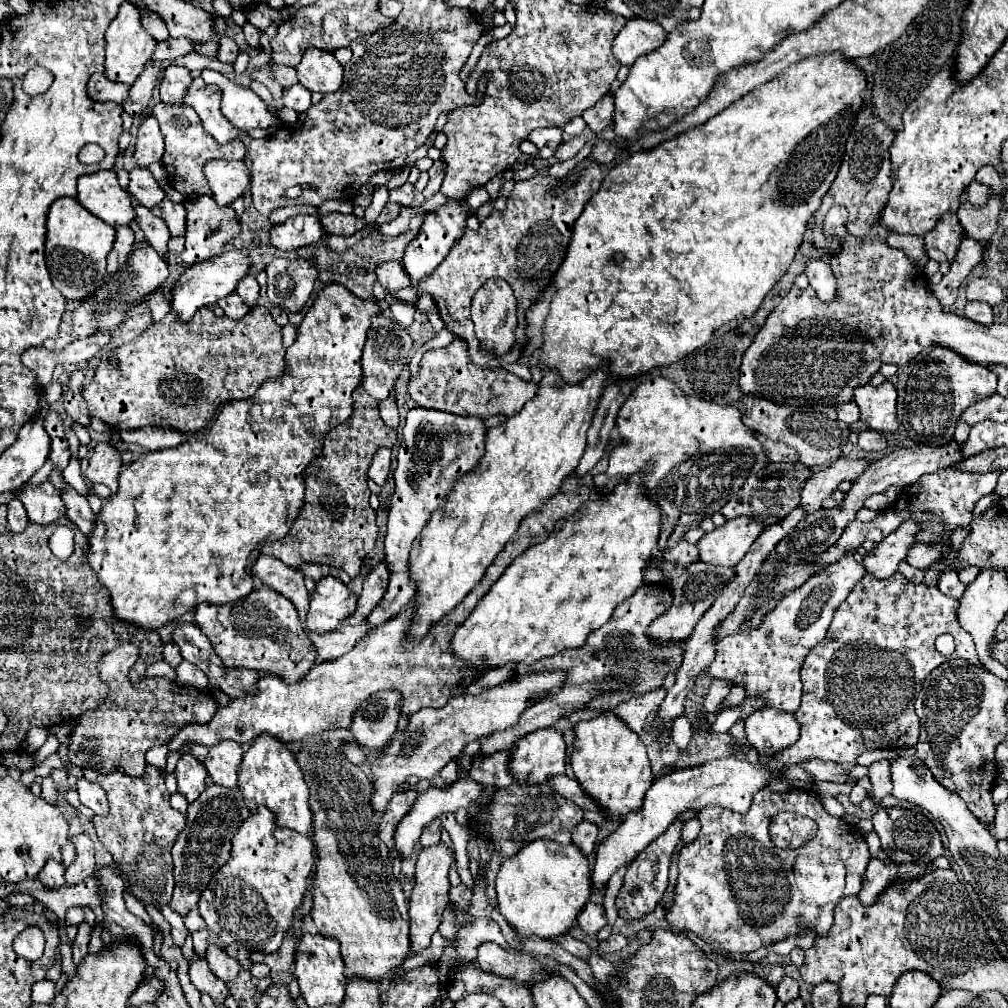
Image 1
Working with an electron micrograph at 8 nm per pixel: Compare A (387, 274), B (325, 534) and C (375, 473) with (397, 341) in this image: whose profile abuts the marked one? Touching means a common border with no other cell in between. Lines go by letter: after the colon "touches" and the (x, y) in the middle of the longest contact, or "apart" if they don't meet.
A: apart
B: touches (369, 394)
C: apart

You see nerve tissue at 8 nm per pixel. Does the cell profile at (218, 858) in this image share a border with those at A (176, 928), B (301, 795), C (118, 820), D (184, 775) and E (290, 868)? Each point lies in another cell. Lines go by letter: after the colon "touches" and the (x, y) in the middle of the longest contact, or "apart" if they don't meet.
A: touches (175, 911)
B: touches (243, 799)
C: touches (172, 859)
D: touches (198, 795)
E: touches (227, 860)

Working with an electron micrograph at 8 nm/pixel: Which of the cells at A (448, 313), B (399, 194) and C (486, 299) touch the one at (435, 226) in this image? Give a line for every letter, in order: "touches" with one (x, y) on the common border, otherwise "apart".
A: touches (443, 259)
B: apart
C: apart

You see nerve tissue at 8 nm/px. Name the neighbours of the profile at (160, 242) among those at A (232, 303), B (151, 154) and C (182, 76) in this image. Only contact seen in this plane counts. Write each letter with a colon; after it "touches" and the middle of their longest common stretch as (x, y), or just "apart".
A: apart
B: apart
C: apart

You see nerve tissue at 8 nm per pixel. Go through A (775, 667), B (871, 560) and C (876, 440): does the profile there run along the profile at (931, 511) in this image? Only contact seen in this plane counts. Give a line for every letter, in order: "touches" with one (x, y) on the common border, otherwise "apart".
A: touches (838, 559)
B: touches (899, 526)
C: apart

